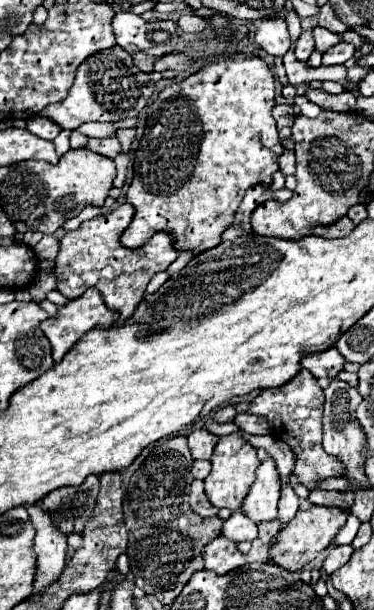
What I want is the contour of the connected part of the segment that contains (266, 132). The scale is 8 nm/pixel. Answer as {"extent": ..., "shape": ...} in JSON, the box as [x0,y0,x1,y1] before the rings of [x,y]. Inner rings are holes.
{"extent":[122,52,284,254],"shape":[[[238,52],[234,56],[214,56],[214,60],[206,66],[202,66],[198,72],[194,72],[192,76],[188,78],[182,78],[182,80],[174,80],[172,84],[168,84],[148,106],[146,106],[146,126],[144,126],[144,134],[142,134],[142,140],[134,152],[134,176],[132,176],[132,182],[130,182],[130,188],[126,192],[126,200],[136,208],[136,214],[130,222],[130,226],[124,230],[122,234],[122,244],[126,248],[138,248],[142,244],[148,242],[148,238],[158,232],[158,230],[166,230],[174,236],[174,246],[178,250],[192,250],[194,254],[202,252],[202,250],[208,250],[216,244],[220,244],[220,234],[232,224],[232,216],[238,208],[238,204],[242,202],[246,190],[254,184],[260,184],[260,182],[266,182],[270,184],[272,182],[272,174],[278,170],[278,156],[284,152],[280,140],[278,140],[278,132],[276,132],[276,122],[272,118],[272,108],[274,108],[274,76],[268,68],[268,64],[256,56],[256,54],[244,54],[244,52]]]}

